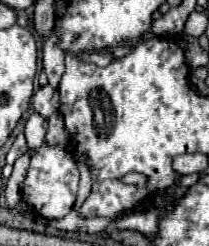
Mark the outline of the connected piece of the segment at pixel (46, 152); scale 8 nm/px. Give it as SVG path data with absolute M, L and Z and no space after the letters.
M45 142L33 152L25 182L21 184L21 194L23 200L29 206L33 206L41 216L55 220L69 214L75 204L77 188L79 188L79 170L75 166L75 160L63 146L51 146Z

